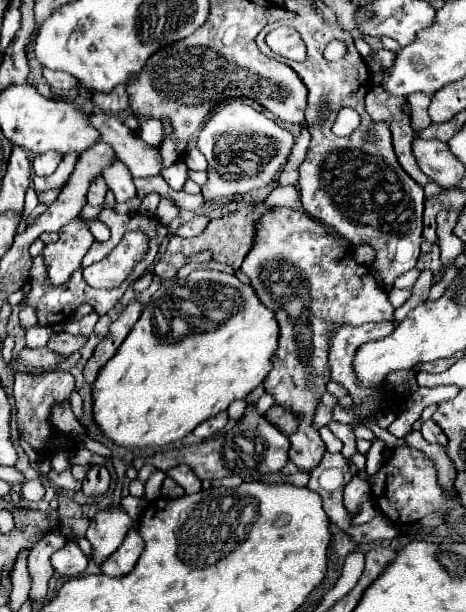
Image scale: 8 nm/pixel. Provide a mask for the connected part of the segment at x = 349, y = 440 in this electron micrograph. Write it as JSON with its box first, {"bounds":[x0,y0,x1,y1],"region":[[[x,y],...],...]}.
{"bounds":[329,422,357,458],"region":[[[331,422],[329,428],[331,428],[331,432],[343,442],[343,450],[341,450],[341,454],[343,454],[345,458],[351,458],[351,456],[357,452],[357,448],[355,448],[355,434],[353,434],[353,428],[351,428],[349,424],[341,424],[341,422]]]}

